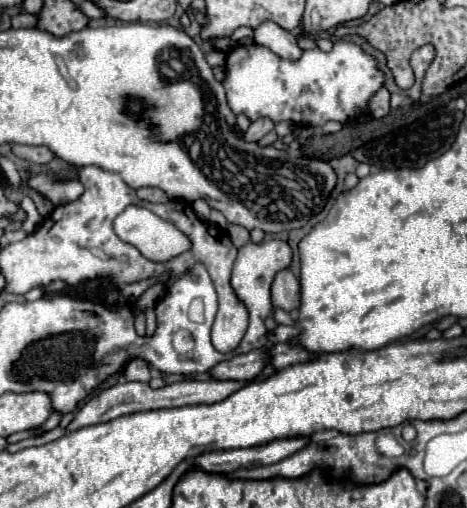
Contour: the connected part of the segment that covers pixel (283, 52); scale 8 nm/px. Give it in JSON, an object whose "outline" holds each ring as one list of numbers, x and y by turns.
{"outline":[[261,22,255,28,255,42,261,46,271,48,277,56,287,58,287,60,297,60,301,56,301,48,297,46,297,38,283,30,279,24,273,22]]}

